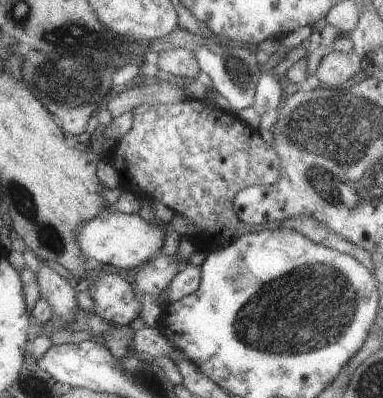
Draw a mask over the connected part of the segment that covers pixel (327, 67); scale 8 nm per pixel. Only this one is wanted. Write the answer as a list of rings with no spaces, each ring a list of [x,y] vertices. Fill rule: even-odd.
[[[330,48],[320,60],[314,75],[321,86],[339,88],[361,69],[361,63],[365,58],[367,57],[355,51],[342,52]]]

